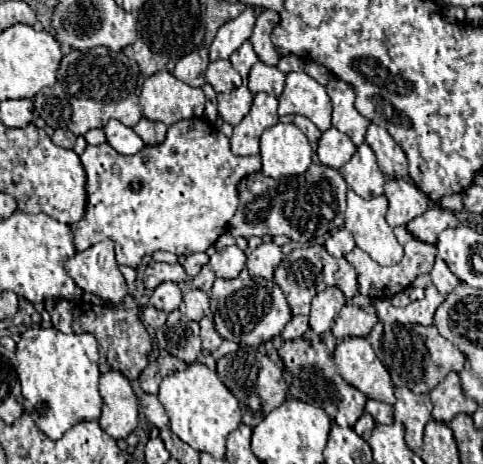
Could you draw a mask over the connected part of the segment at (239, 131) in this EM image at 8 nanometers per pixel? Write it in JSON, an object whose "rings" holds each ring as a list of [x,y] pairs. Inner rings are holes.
{"rings":[[[257,93],[251,111],[243,117],[239,125],[233,127],[231,151],[235,155],[259,155],[259,137],[265,129],[279,121],[277,97],[269,93]]]}

